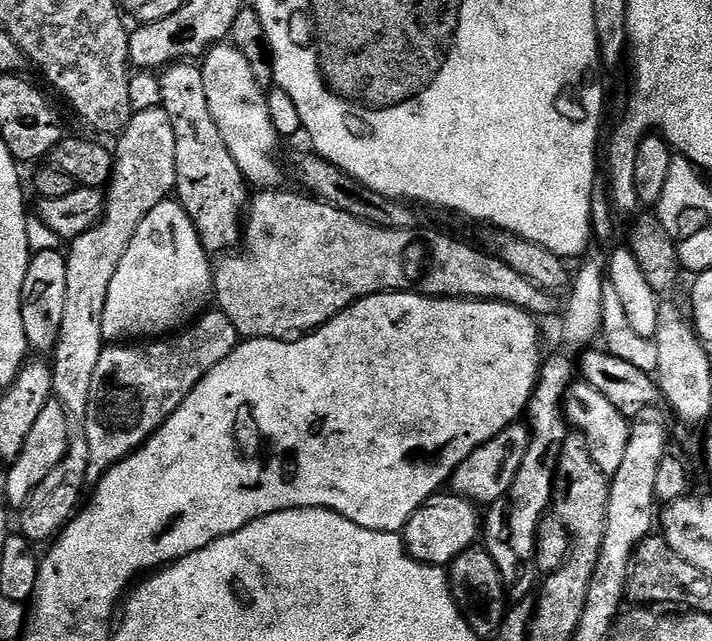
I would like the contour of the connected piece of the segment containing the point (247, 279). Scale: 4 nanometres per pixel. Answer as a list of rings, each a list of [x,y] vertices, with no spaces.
[[[260,190],[251,197],[246,209],[246,223],[242,228],[244,249],[241,252],[233,251],[231,254],[221,255],[214,264],[215,307],[228,315],[230,322],[234,322],[236,331],[240,333],[241,337],[249,340],[275,340],[292,338],[297,334],[307,334],[321,328],[328,320],[333,320],[343,308],[350,307],[356,300],[373,296],[379,292],[421,292],[423,296],[451,296],[454,300],[500,300],[504,304],[514,304],[519,308],[526,308],[533,314],[548,312],[552,308],[553,297],[545,289],[540,288],[537,284],[532,284],[522,274],[518,274],[518,270],[510,270],[510,266],[506,266],[506,262],[502,262],[499,256],[495,254],[487,256],[482,249],[475,248],[474,245],[467,244],[464,240],[455,240],[454,237],[447,236],[444,232],[435,232],[434,229],[423,228],[423,226],[402,230],[374,226],[370,222],[354,218],[350,214],[324,203],[323,200],[315,199],[303,191],[300,191],[301,193],[282,191]]]

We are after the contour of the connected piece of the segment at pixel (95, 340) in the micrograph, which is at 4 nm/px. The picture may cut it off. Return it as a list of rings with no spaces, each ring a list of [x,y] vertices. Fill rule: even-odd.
[[[162,106],[159,108],[151,108],[150,110],[142,110],[141,112],[133,112],[130,122],[124,127],[123,132],[119,133],[117,140],[120,141],[114,144],[112,177],[108,179],[106,191],[104,192],[104,213],[100,215],[100,220],[94,227],[86,230],[82,234],[78,234],[66,248],[66,306],[62,313],[60,338],[54,344],[56,357],[51,357],[50,363],[52,366],[52,391],[55,399],[63,406],[69,417],[76,422],[83,421],[84,411],[88,405],[88,395],[90,394],[90,378],[94,374],[95,367],[98,366],[98,358],[104,353],[106,347],[106,341],[102,334],[102,314],[106,310],[106,294],[110,294],[110,282],[114,278],[114,273],[118,270],[118,262],[122,262],[122,254],[126,254],[126,246],[130,246],[130,238],[134,238],[134,230],[138,230],[138,226],[142,226],[142,218],[146,218],[146,214],[150,214],[150,210],[154,210],[154,206],[158,206],[163,200],[169,199],[176,191],[178,142],[174,138],[174,125],[170,122],[170,114],[166,114],[166,110]]]

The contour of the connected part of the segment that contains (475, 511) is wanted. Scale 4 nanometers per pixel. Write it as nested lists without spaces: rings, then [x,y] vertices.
[[[455,494],[431,496],[425,504],[418,506],[406,522],[404,548],[418,562],[437,566],[451,565],[468,548],[473,547],[482,536],[482,512],[477,505]]]

